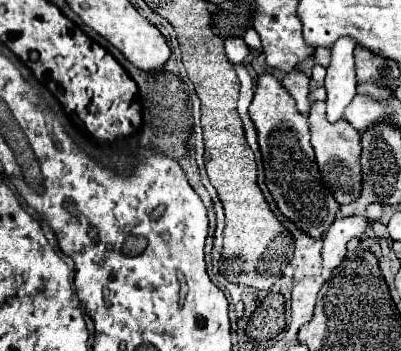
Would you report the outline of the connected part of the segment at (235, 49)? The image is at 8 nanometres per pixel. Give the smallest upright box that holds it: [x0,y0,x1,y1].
[224,38,250,64]

